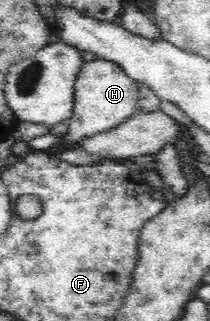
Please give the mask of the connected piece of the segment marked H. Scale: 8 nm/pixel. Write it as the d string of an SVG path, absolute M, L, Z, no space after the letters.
M95 59L84 62L75 80L75 105L74 114L70 118L70 128L54 145L74 144L86 136L94 136L123 124L130 116L139 112L140 87L138 81L130 78L112 61Z

